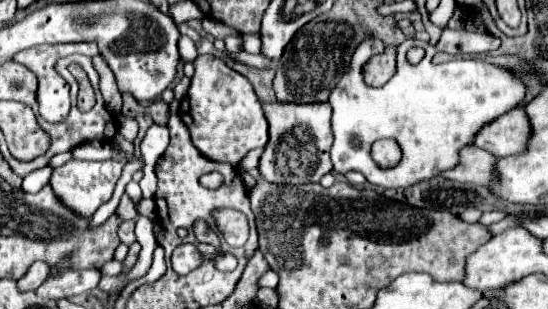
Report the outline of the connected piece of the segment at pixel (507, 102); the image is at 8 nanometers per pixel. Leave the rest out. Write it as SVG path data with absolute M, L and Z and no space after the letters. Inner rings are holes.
M368 37L356 47L348 71L328 99L332 107L334 145L330 157L334 171L342 175L346 171L360 171L372 185L392 189L432 179L458 165L458 151L472 143L472 137L482 125L494 121L524 99L526 85L506 69L476 59L456 59L434 65L430 51L418 65L412 65L406 59L412 47L416 47L416 39L406 39L396 47L398 71L378 89L364 83L364 65L370 57L384 51L384 43L376 37ZM352 137L358 141L356 147L352 147ZM384 137L394 139L402 149L402 163L394 169L380 169L370 159L372 143Z

